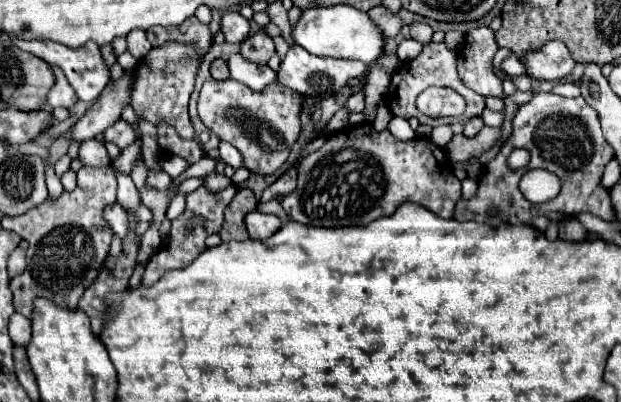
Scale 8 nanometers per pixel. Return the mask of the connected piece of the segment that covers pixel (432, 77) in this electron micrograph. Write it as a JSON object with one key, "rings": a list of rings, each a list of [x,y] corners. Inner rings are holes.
{"rings":[[[429,43],[429,45],[423,45],[423,51],[413,59],[413,61],[407,61],[401,65],[401,69],[395,73],[393,77],[393,83],[391,83],[391,91],[389,95],[385,97],[385,103],[389,105],[391,113],[397,115],[397,117],[403,117],[403,119],[411,119],[411,117],[417,117],[421,123],[425,125],[431,125],[431,127],[437,127],[437,125],[451,125],[451,123],[463,123],[471,117],[481,117],[481,111],[485,109],[485,99],[481,95],[477,95],[475,91],[469,91],[469,87],[465,87],[465,83],[461,83],[459,75],[457,75],[457,51],[449,49],[447,45],[443,43]],[[431,86],[445,86],[450,87],[457,91],[460,95],[465,97],[467,101],[467,109],[461,117],[445,117],[445,119],[431,119],[423,113],[417,111],[415,107],[415,99],[417,99],[417,93],[421,93],[423,89]]]}

